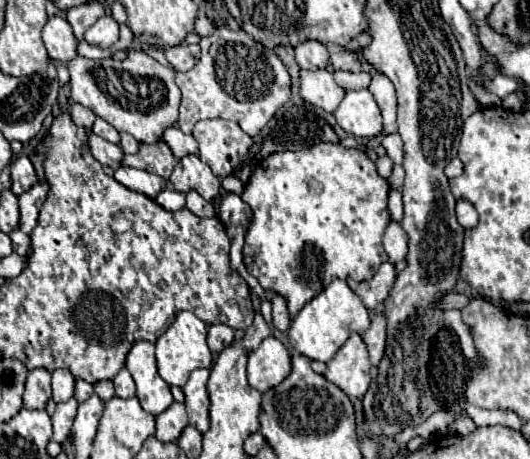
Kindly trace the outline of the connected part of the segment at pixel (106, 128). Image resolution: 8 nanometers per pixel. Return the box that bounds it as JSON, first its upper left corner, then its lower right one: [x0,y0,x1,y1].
[91,117,119,143]

